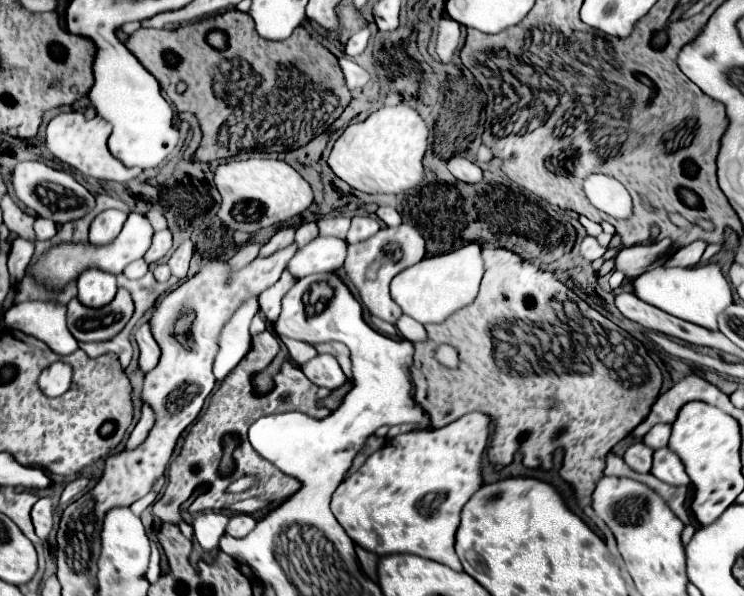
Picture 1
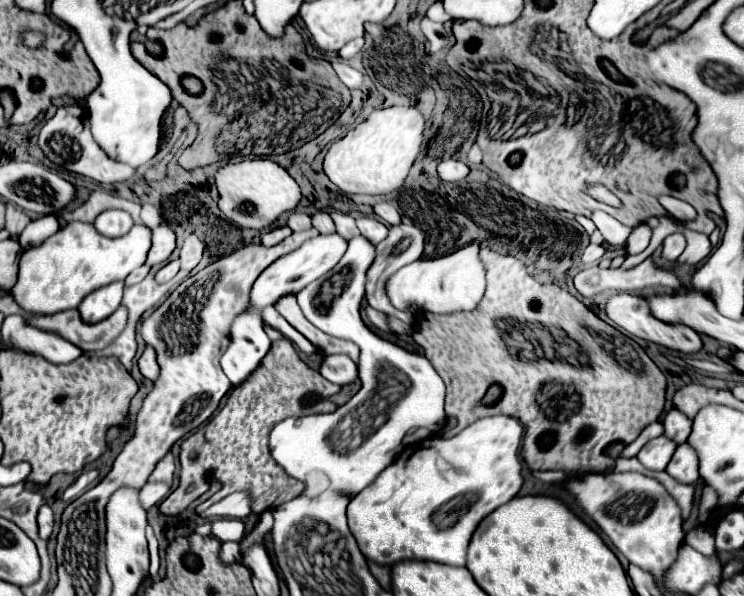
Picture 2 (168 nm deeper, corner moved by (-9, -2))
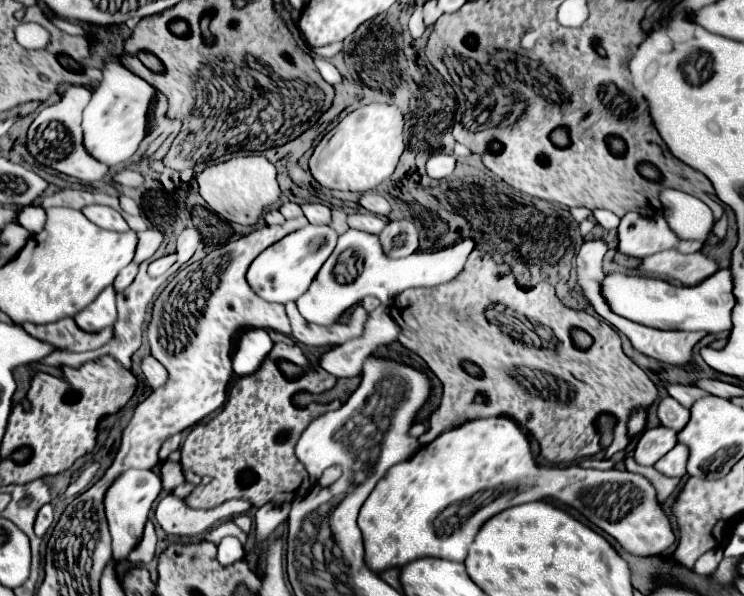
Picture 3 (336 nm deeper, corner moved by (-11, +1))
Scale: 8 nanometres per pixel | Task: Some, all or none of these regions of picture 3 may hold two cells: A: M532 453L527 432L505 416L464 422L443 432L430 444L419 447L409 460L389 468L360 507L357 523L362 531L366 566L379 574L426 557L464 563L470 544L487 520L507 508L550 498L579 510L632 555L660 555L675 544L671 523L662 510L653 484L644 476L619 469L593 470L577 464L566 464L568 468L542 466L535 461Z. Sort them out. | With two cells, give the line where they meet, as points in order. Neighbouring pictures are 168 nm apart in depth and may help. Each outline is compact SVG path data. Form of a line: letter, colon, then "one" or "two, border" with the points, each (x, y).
A: one

